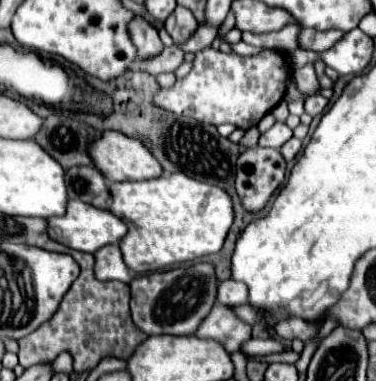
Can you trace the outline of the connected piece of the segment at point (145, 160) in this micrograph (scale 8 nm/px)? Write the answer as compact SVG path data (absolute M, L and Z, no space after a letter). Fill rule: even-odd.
M105 130L99 138L95 138L89 144L89 156L93 158L93 164L97 166L97 170L101 170L101 174L105 174L107 182L125 182L125 180L151 180L161 176L161 164L157 162L157 158L153 158L153 154L149 154L149 150L135 138L129 138L121 132L111 132Z

